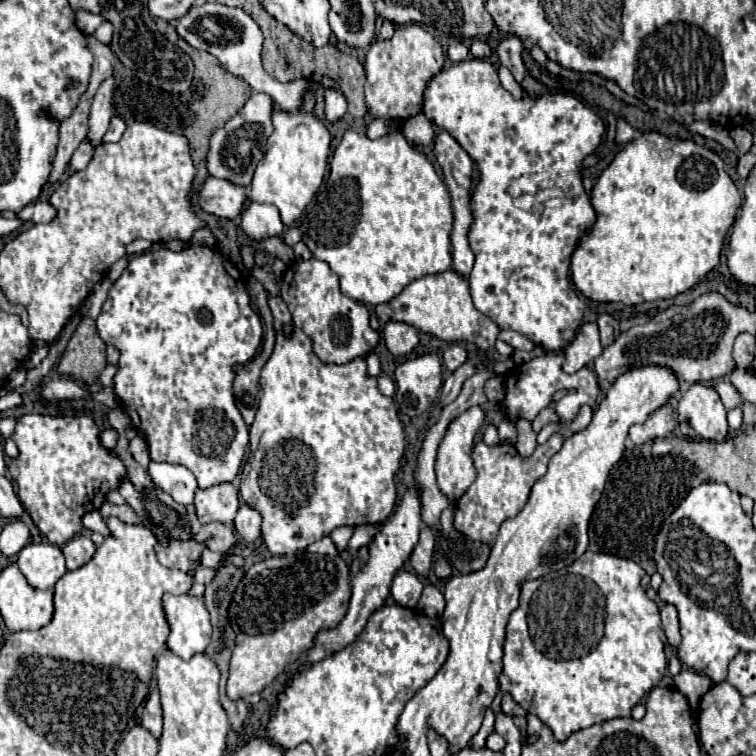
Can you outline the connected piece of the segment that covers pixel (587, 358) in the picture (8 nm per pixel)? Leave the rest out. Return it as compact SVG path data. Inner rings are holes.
M584 323L578 329L574 341L564 349L564 353L566 353L566 363L564 363L566 373L576 373L578 369L592 365L592 361L602 353L598 325Z

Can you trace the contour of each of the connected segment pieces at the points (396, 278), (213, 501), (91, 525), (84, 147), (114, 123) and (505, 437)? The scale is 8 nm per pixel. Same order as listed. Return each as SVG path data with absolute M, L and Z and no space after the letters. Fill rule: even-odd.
M348 129L340 141L340 145L336 147L332 161L330 161L330 177L326 181L326 187L318 193L318 197L314 199L314 203L306 209L306 219L300 225L302 229L302 241L310 247L312 255L316 259L322 259L330 265L330 269L342 277L342 293L350 299L356 299L360 303L368 303L368 305L380 305L380 303L388 303L390 299L394 299L408 283L412 283L414 279L420 279L424 275L432 275L432 273L442 273L450 269L452 263L452 255L450 255L450 231L452 231L452 199L448 193L448 187L444 185L442 177L436 173L434 165L426 159L424 153L416 151L402 133L394 133L394 135L384 135L380 139L368 139L366 135L360 135L352 129Z
M220 483L208 489L198 489L194 497L196 515L202 523L222 521L224 525L232 527L238 505L238 491L232 483Z
M98 511L86 513L84 519L82 519L82 523L84 523L86 529L90 529L90 531L98 531L98 533L102 533L104 537L110 537L110 529L108 529L108 525L104 523L104 519L102 519L102 515L100 515Z
M84 139L84 141L78 145L78 149L74 151L74 155L72 155L72 161L70 161L70 173L82 171L82 169L90 163L92 155L94 155L94 145L92 145L88 139Z
M112 117L110 119L110 127L108 127L108 131L106 131L106 135L104 135L104 143L114 143L114 141L118 141L120 137L122 137L122 133L124 133L124 129L126 129L126 123L120 119L120 117Z
M502 419L502 421L498 423L498 431L500 431L500 441L516 443L516 425L514 425L512 421Z

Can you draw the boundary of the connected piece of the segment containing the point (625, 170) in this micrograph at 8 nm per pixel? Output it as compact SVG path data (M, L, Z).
M650 131L650 133L642 133L642 137L630 141L622 151L616 153L616 157L612 159L612 163L602 171L602 175L598 177L598 181L592 187L590 193L590 201L592 207L596 211L596 221L592 223L592 227L580 237L574 253L572 253L572 263L570 263L570 271L572 271L572 281L576 285L576 289L592 299L592 301L602 301L602 303L614 303L620 301L624 305L636 305L636 303L644 303L644 301L656 301L656 299L670 299L676 297L684 291L688 291L690 287L694 287L702 277L706 277L706 273L710 273L718 263L720 263L720 253L722 253L722 245L724 245L724 237L728 233L728 229L734 223L736 211L742 205L742 197L736 189L736 185L732 183L732 179L728 177L726 169L724 169L724 161L710 149L696 145L694 141L682 141L682 139L670 139L662 133Z

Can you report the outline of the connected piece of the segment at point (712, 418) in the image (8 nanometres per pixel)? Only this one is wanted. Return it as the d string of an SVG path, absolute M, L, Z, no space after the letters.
M694 383L678 403L678 429L684 437L724 441L728 435L726 409L714 387Z

